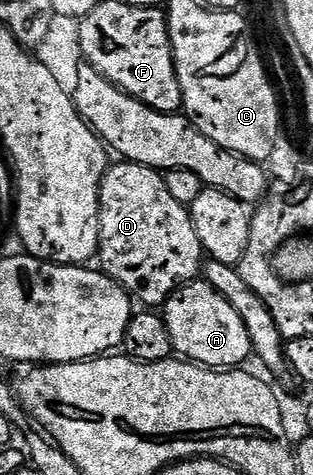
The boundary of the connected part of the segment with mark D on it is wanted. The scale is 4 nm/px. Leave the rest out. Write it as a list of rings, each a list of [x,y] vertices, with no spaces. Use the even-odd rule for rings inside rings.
[[[117,164],[107,168],[102,180],[97,260],[102,261],[101,272],[124,286],[135,302],[162,307],[172,294],[203,272],[204,250],[189,208],[172,199],[159,170]]]

